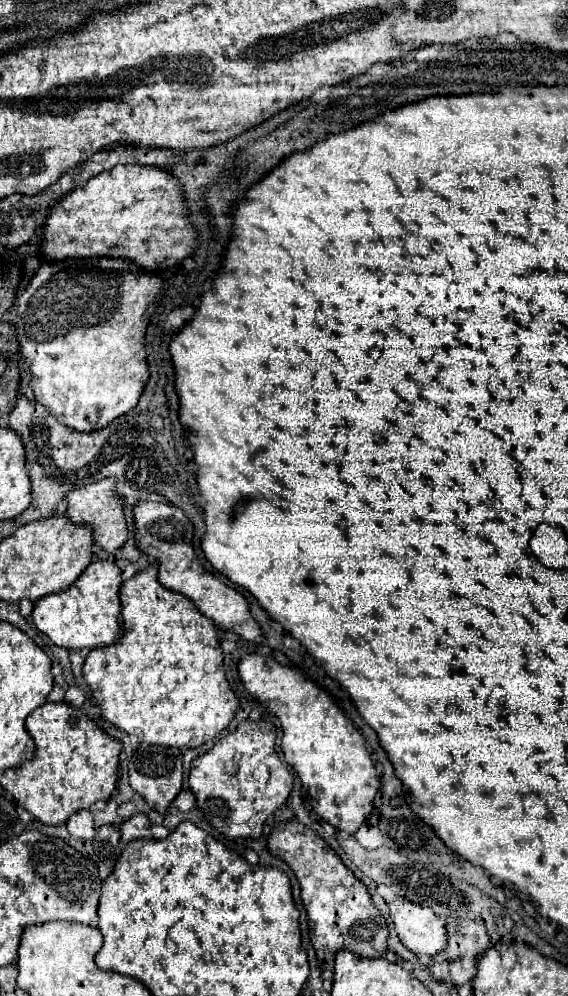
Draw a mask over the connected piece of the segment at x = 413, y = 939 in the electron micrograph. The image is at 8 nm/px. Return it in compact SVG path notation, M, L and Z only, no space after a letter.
M398 898L388 906L396 932L410 952L436 956L436 952L442 952L448 946L446 922L442 922L432 908L406 902L404 898Z

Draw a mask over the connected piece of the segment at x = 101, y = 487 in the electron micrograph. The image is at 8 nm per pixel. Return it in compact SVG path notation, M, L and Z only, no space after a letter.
M104 478L94 484L72 490L66 496L66 500L68 500L68 510L66 510L68 518L76 524L90 524L94 528L96 544L102 546L102 550L114 552L114 550L122 548L122 544L128 540L130 532L128 532L126 516L124 516L122 498L118 496L118 490L116 490L116 478Z

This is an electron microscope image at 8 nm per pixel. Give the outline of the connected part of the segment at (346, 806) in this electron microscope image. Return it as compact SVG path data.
M244 654L238 664L238 672L246 690L266 704L268 712L280 720L284 732L280 742L284 760L300 776L312 810L334 828L356 834L372 814L372 802L380 790L380 778L362 734L324 690L274 658Z

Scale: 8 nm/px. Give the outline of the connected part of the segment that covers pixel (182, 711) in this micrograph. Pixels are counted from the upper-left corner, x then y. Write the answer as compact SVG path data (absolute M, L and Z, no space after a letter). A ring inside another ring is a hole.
M148 564L136 576L126 580L120 590L120 600L124 636L112 646L90 650L82 668L102 716L124 732L136 734L138 740L146 744L194 748L210 742L230 724L240 708L240 702L232 692L222 668L224 656L214 622L200 614L190 598L164 588L158 582L156 564Z

